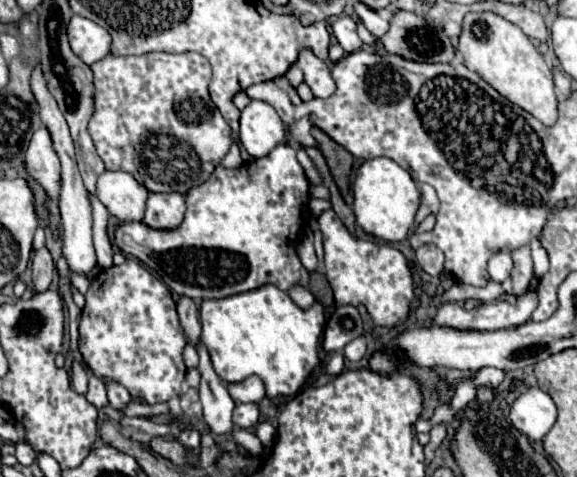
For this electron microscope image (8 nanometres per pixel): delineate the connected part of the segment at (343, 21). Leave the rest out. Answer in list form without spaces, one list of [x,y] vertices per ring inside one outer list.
[[[341,16],[341,18],[335,18],[331,22],[331,32],[335,34],[335,38],[339,40],[339,44],[343,46],[343,50],[349,54],[349,52],[355,52],[363,46],[363,42],[359,40],[357,36],[357,22],[349,16]]]

